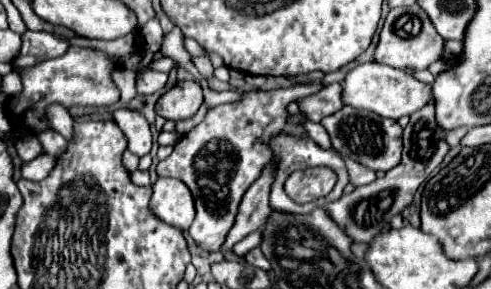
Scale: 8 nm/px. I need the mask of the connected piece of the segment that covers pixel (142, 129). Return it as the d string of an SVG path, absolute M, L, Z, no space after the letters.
M119 109L119 113L115 113L115 123L127 137L127 149L131 153L135 153L137 157L143 157L151 151L149 123L145 121L145 117L141 113L129 111L129 109Z

